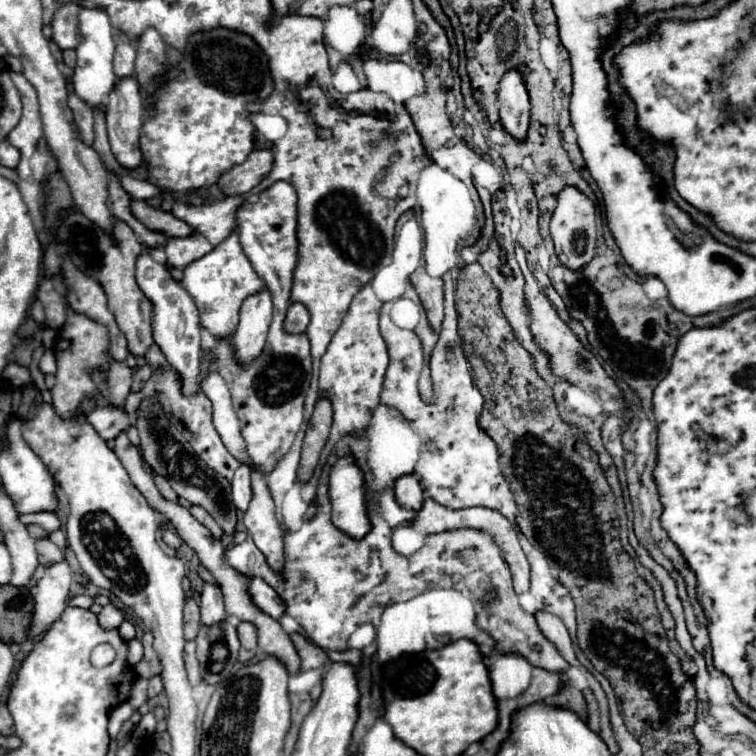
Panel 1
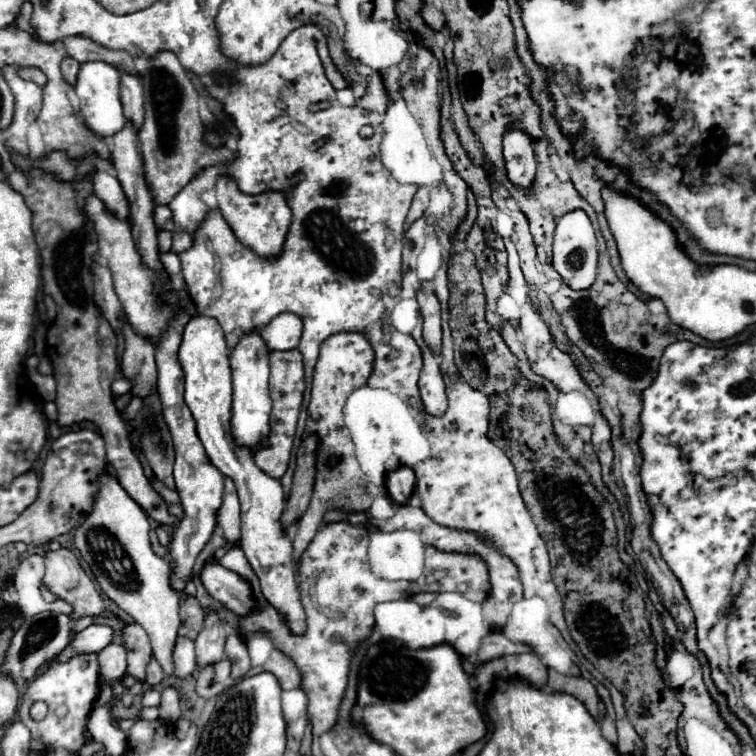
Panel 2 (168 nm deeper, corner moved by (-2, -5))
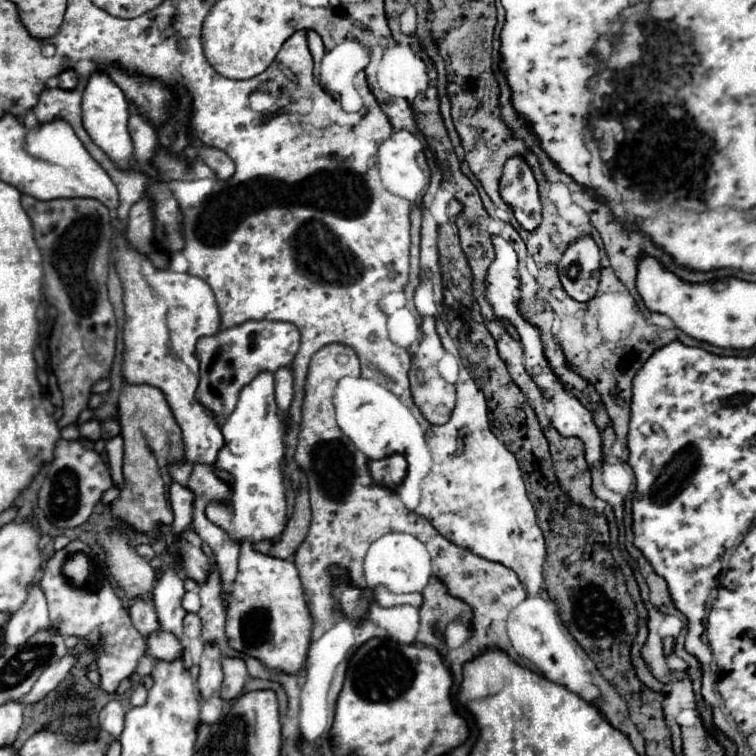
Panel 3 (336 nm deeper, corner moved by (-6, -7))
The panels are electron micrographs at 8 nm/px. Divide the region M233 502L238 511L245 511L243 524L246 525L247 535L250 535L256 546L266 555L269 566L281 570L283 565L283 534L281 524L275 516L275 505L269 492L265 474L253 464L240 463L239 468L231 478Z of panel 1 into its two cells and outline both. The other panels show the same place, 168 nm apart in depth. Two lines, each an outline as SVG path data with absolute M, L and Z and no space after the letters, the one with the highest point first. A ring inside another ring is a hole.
M240 463L239 468L231 478L233 502L238 511L245 511L253 500L253 472L259 470L253 464Z
M253 472L253 500L245 510L243 524L256 546L266 555L269 566L281 570L283 565L283 534L275 516L275 505L269 492L265 474Z

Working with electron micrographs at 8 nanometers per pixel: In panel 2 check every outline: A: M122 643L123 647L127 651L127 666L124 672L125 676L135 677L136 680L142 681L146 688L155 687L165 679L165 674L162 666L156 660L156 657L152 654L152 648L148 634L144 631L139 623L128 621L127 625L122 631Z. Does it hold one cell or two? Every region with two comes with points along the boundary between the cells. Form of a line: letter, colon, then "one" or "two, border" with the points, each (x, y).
A: two, border (151, 653), (145, 667), (144, 682)

